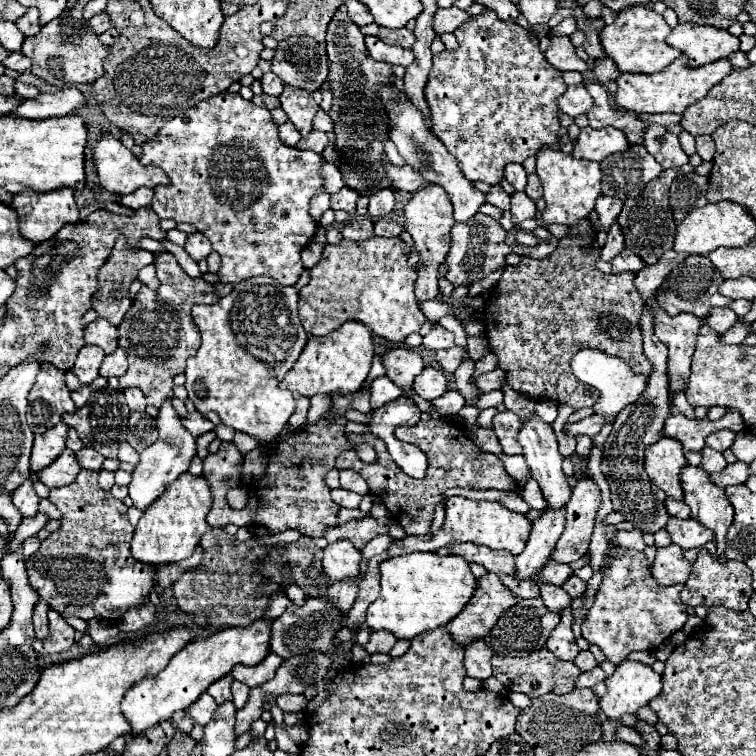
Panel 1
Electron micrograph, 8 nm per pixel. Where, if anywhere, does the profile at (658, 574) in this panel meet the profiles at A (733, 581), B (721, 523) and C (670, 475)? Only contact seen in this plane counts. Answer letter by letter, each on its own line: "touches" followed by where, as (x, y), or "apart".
A: touches (689, 573)
B: apart
C: apart

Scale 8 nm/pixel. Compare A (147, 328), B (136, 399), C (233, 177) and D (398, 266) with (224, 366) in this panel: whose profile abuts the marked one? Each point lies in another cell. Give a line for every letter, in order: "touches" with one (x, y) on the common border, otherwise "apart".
A: touches (204, 303)
B: apart
C: touches (276, 280)
D: touches (299, 316)

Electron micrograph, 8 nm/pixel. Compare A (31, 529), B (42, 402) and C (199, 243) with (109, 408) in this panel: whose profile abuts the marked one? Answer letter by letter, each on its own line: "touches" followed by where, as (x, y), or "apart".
A: apart
B: touches (67, 411)
C: apart

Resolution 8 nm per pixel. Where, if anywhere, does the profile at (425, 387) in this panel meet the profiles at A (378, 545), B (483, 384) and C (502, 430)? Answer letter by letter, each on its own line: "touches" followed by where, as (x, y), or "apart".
A: apart
B: apart
C: apart

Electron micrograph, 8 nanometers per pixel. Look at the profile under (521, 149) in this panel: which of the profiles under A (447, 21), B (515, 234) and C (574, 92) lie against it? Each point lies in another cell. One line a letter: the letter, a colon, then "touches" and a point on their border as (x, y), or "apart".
A: touches (464, 23)
B: apart
C: touches (559, 96)

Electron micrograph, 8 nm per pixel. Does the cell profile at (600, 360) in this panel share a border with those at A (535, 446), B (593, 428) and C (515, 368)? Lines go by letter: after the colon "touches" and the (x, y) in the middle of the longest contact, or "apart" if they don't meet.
A: apart
B: touches (603, 415)
C: touches (601, 351)

